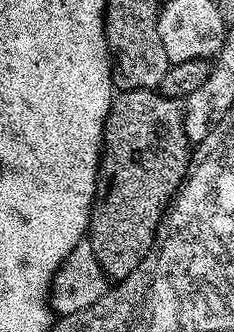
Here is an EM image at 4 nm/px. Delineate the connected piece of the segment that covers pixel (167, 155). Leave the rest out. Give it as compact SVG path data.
M124 89L111 102L111 110L103 128L101 180L91 209L89 240L93 255L103 265L108 278L122 279L137 268L154 241L163 214L175 200L191 166L192 142L185 135L184 106L176 98L165 97L153 89Z

